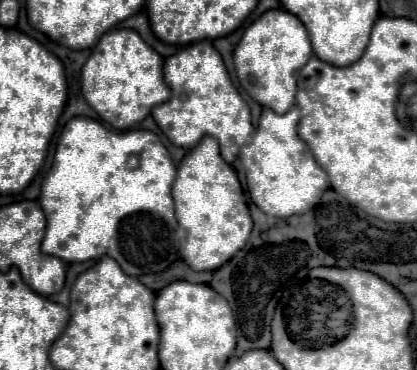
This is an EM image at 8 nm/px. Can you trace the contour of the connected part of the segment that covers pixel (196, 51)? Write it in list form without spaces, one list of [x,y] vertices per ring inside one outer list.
[[[199,40],[169,56],[163,64],[163,76],[171,88],[171,100],[153,108],[153,118],[163,134],[181,148],[193,148],[205,134],[215,136],[223,160],[235,160],[239,148],[251,142],[251,112],[225,70],[221,54],[211,40]]]

